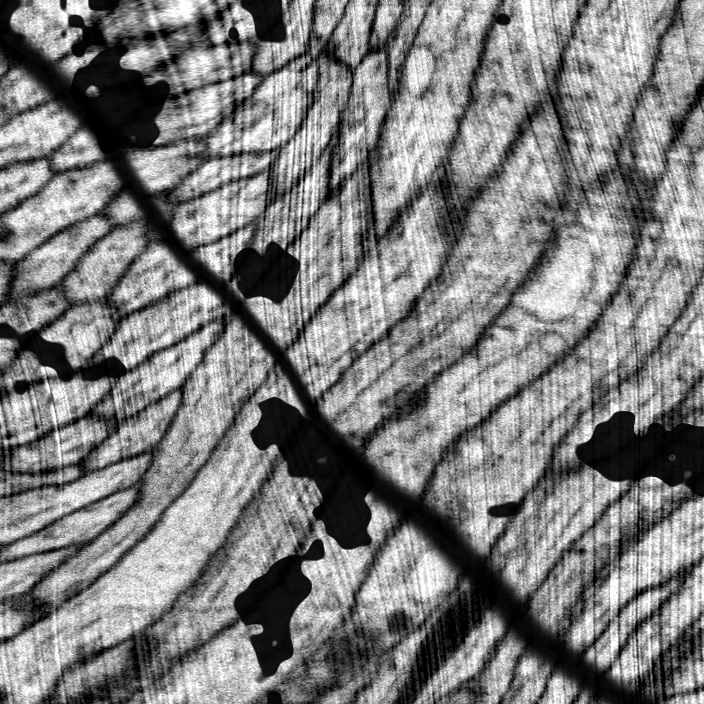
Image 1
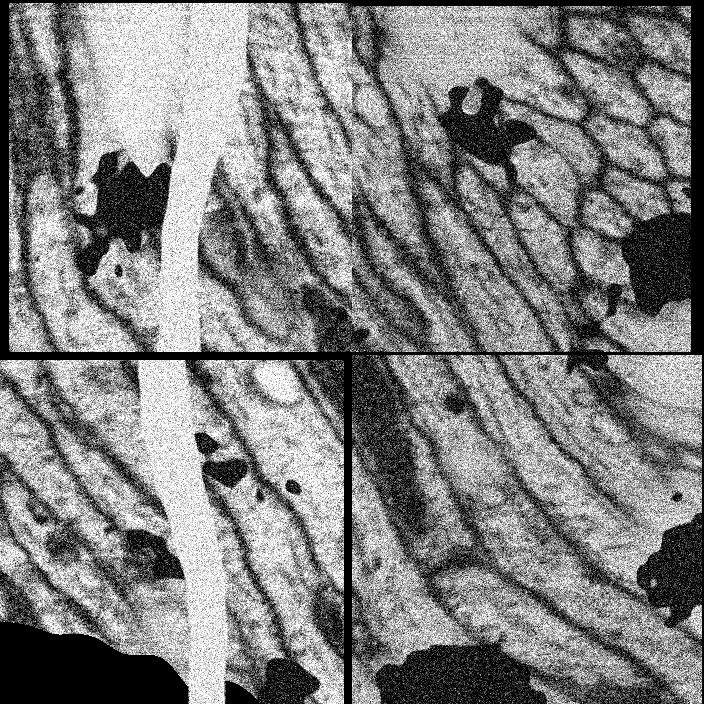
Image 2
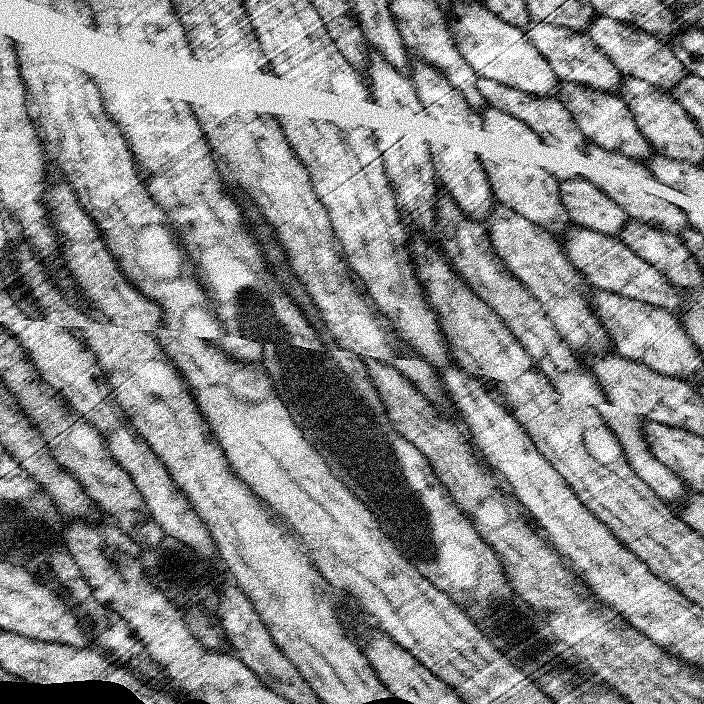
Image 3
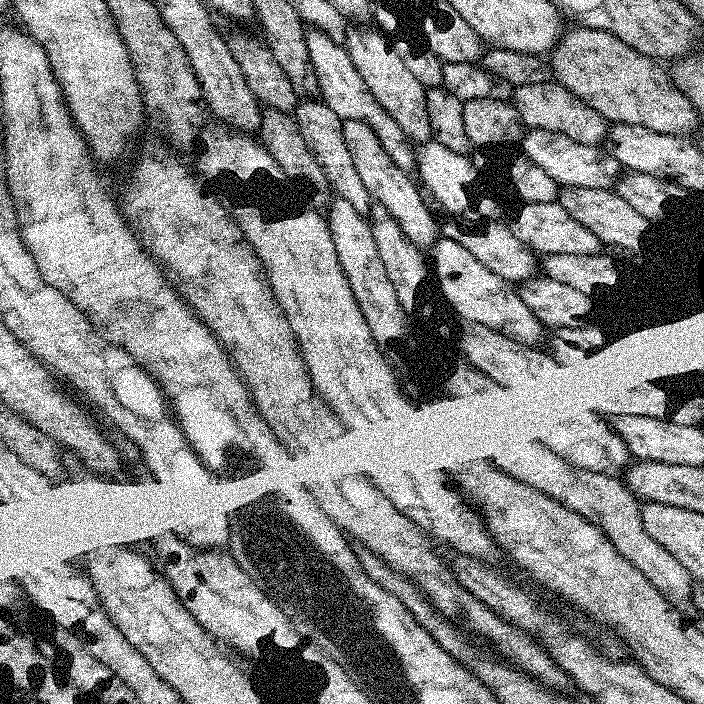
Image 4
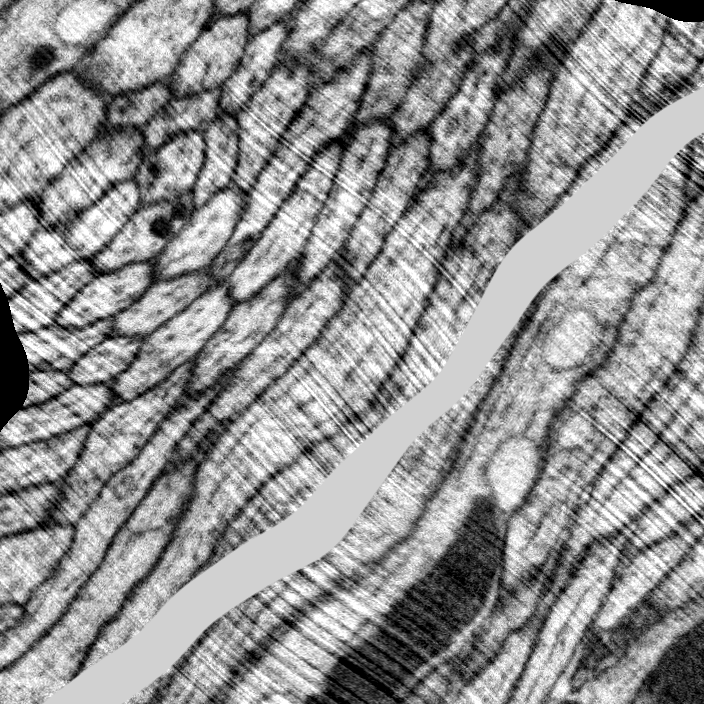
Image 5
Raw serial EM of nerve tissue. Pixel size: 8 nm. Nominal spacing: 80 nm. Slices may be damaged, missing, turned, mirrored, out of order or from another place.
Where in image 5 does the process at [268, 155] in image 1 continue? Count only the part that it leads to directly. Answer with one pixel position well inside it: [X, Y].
[162, 301]

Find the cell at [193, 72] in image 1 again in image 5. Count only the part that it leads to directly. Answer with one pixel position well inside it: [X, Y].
[173, 172]

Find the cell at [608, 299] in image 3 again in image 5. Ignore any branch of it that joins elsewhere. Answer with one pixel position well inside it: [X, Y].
[15, 470]

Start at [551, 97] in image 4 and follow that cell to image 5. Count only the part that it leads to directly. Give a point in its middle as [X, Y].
[78, 186]

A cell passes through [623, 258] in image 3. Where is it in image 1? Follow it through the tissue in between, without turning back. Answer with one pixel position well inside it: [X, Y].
[161, 269]

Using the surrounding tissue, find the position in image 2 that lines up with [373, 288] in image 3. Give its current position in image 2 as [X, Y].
[414, 273]

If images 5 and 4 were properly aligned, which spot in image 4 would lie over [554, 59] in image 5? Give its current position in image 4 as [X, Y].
[128, 24]

